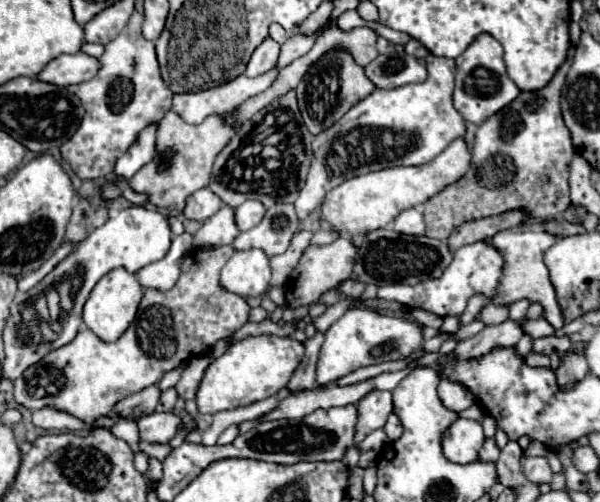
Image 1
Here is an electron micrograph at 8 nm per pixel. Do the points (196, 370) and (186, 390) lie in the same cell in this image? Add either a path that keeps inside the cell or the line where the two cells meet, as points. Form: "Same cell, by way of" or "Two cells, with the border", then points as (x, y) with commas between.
Same cell, by way of (188, 379)

